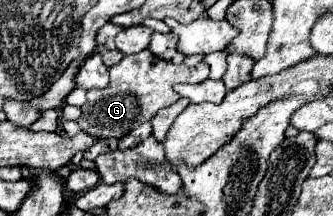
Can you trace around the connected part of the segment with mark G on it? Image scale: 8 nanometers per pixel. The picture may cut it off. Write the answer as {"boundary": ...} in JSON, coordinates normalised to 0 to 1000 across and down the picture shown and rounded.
{"boundary":[[[444,227],[426,245],[378,255],[360,292],[330,310],[330,384],[312,412],[270,412],[264,468],[246,486],[246,542],[234,579],[252,616],[276,634],[348,634],[390,616],[408,579],[444,569],[480,505],[517,486],[541,458],[541,440],[517,412],[529,384],[607,384],[625,366],[625,301],[601,282],[583,310],[523,301],[468,255]]]}

